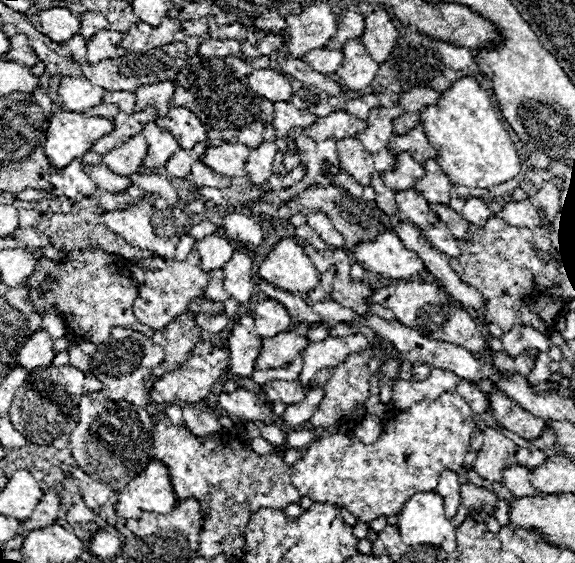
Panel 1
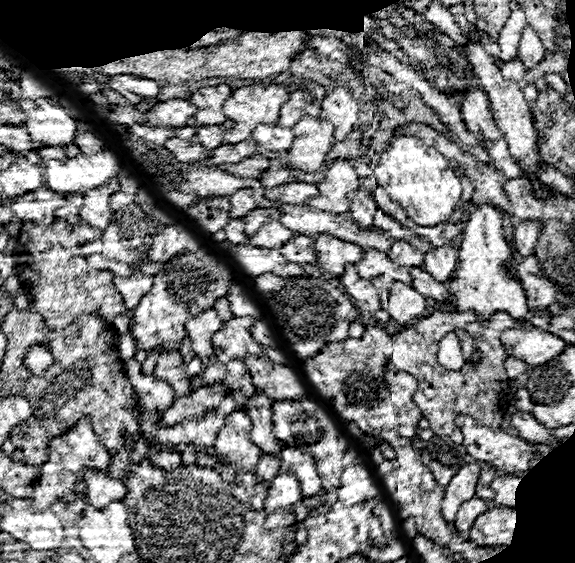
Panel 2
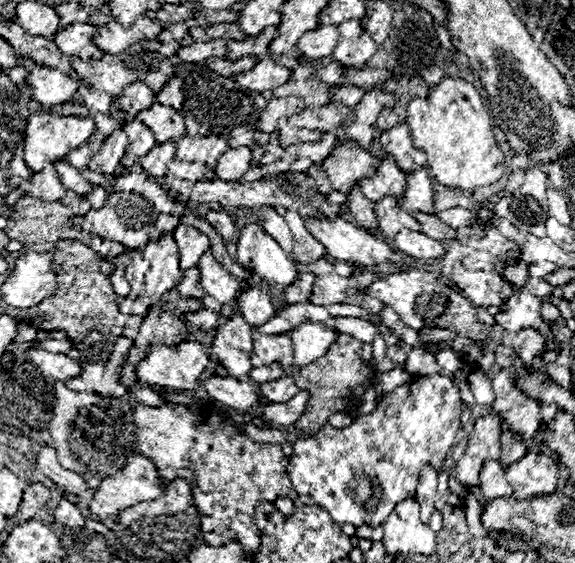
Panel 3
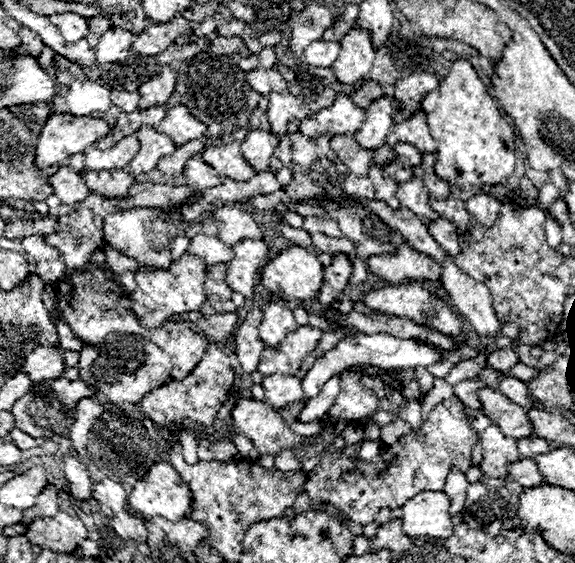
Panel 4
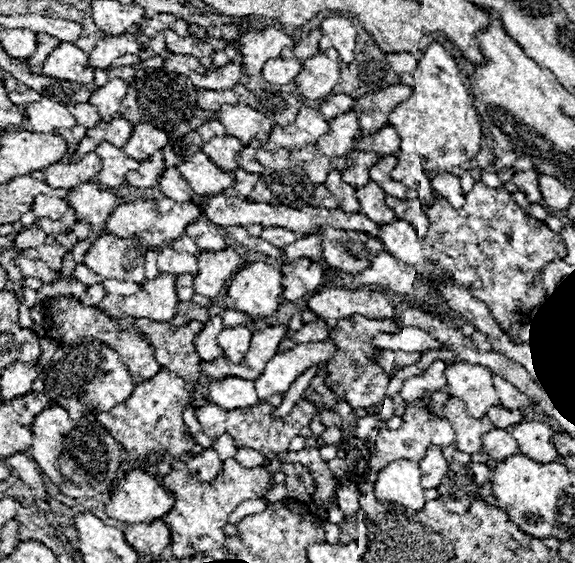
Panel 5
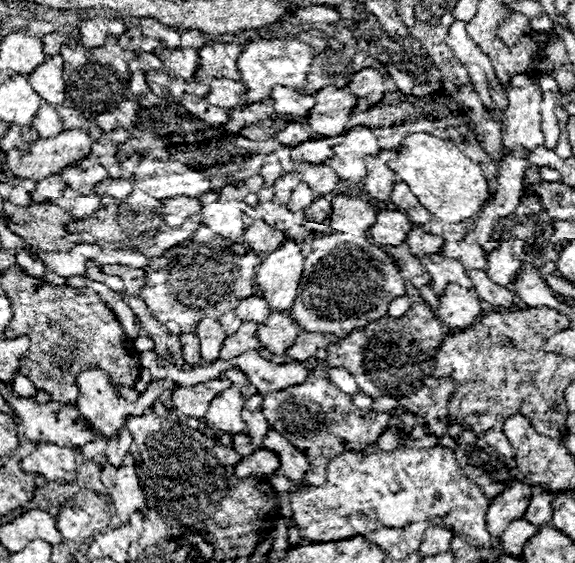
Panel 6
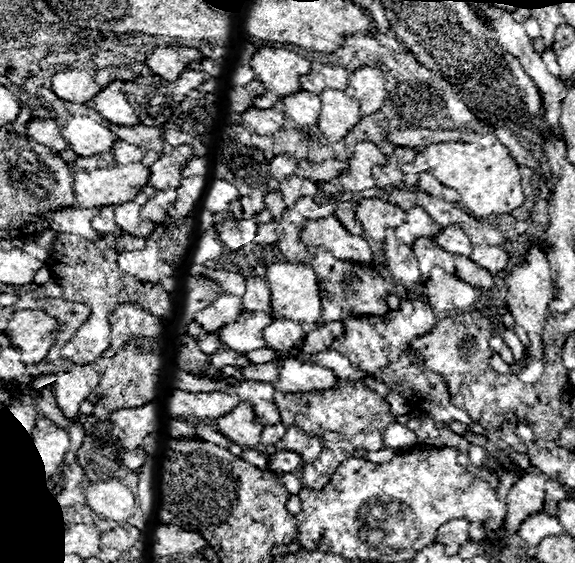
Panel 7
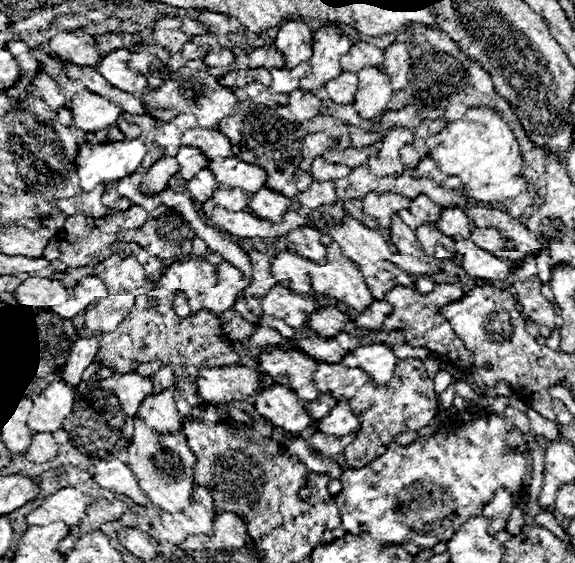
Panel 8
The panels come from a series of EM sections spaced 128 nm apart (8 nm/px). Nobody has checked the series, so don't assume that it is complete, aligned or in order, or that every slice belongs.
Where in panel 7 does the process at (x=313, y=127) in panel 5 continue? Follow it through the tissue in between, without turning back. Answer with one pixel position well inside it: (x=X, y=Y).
(x=318, y=172)

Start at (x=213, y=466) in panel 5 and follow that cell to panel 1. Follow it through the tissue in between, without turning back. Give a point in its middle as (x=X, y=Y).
(x=201, y=425)

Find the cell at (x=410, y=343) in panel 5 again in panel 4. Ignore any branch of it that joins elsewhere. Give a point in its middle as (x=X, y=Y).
(x=382, y=350)

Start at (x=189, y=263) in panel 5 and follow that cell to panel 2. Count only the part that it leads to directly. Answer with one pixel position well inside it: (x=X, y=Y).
(x=202, y=329)

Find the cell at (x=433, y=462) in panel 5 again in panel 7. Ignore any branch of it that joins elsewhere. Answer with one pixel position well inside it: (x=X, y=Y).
(x=454, y=535)

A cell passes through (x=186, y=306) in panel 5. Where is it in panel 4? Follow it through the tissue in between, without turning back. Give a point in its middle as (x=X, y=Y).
(x=216, y=305)

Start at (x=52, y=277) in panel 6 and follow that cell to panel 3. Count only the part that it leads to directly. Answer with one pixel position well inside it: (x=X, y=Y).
(x=32, y=223)

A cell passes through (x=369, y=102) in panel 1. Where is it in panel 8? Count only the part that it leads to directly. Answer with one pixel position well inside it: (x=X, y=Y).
(x=358, y=137)

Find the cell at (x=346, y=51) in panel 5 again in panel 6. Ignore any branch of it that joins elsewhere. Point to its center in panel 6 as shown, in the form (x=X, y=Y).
(x=368, y=84)

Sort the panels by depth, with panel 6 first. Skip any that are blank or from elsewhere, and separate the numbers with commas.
6, 2, 7, 8, 3, 1, 4, 5

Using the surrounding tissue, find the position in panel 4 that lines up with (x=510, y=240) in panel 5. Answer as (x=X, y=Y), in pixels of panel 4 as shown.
(x=542, y=262)

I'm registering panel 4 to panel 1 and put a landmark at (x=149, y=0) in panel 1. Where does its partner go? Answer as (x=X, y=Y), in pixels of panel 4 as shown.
(x=155, y=3)

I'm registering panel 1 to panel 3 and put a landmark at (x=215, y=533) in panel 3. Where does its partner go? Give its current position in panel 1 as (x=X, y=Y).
(x=214, y=551)

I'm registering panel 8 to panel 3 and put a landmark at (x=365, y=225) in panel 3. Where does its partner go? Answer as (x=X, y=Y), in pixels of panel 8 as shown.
(x=407, y=243)

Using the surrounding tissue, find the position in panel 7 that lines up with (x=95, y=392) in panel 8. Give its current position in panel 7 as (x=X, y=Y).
(x=99, y=423)

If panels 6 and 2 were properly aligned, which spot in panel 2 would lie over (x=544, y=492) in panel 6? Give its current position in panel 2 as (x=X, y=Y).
(x=489, y=476)

